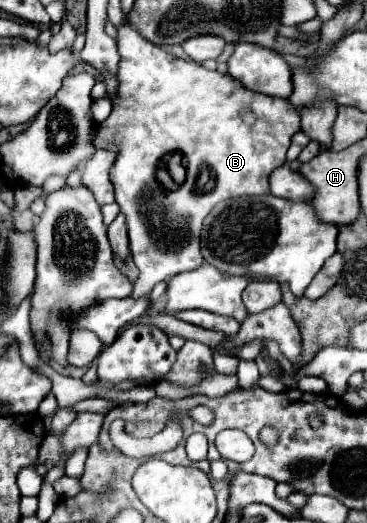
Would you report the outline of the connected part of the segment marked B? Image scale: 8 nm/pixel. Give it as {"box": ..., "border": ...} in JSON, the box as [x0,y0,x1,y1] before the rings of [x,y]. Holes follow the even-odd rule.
{"box":[94,18,300,299],"border":[[[128,18],[118,30],[116,42],[120,50],[118,88],[108,96],[112,114],[98,126],[94,146],[116,154],[110,168],[110,182],[116,190],[116,202],[126,216],[132,258],[140,270],[131,294],[137,299],[148,295],[154,284],[202,266],[200,228],[216,202],[270,192],[268,176],[274,168],[284,164],[290,138],[300,130],[300,112],[284,98],[252,92],[242,88],[242,84],[228,74],[210,72],[202,64],[168,54],[160,46],[144,40],[128,24]],[[170,164],[178,164],[184,170],[182,182],[172,178]]]}

